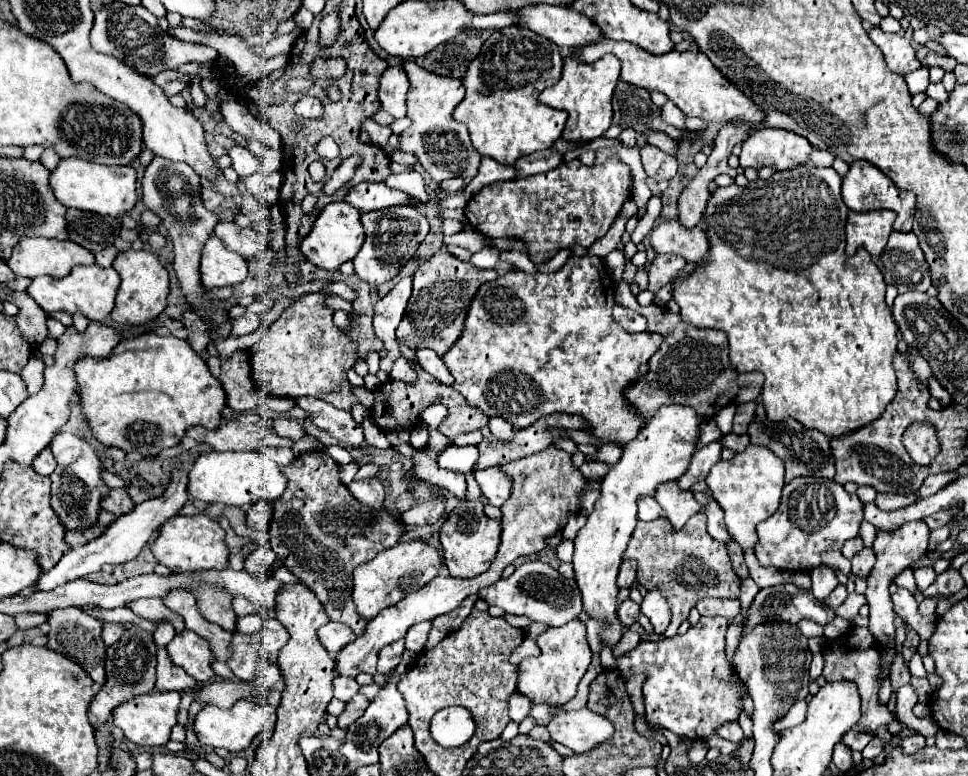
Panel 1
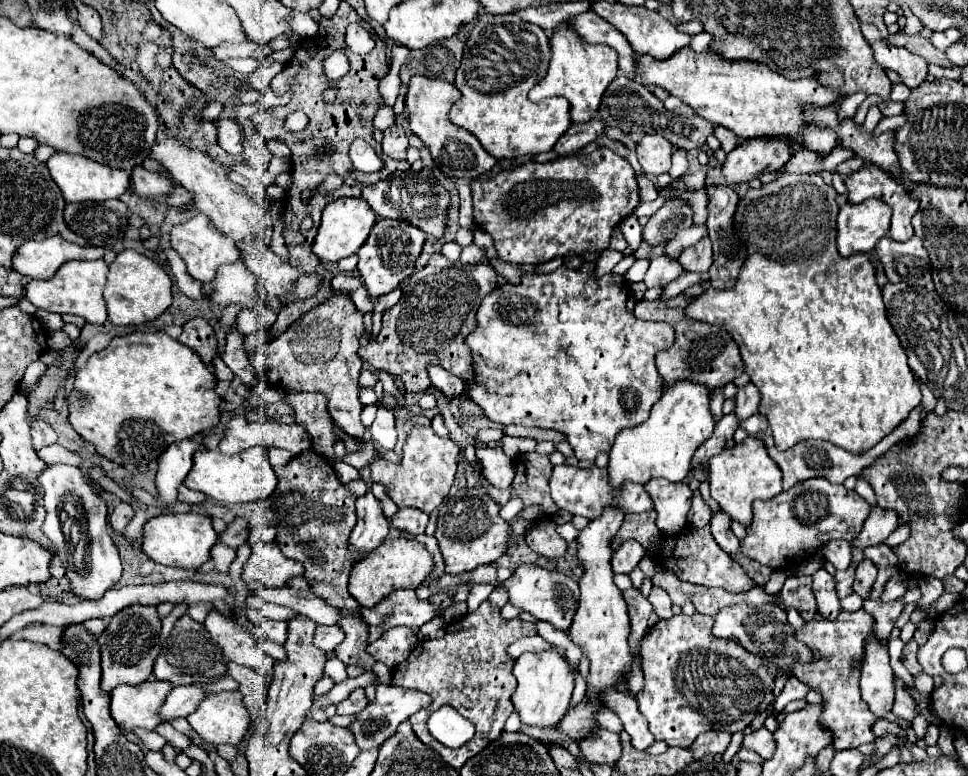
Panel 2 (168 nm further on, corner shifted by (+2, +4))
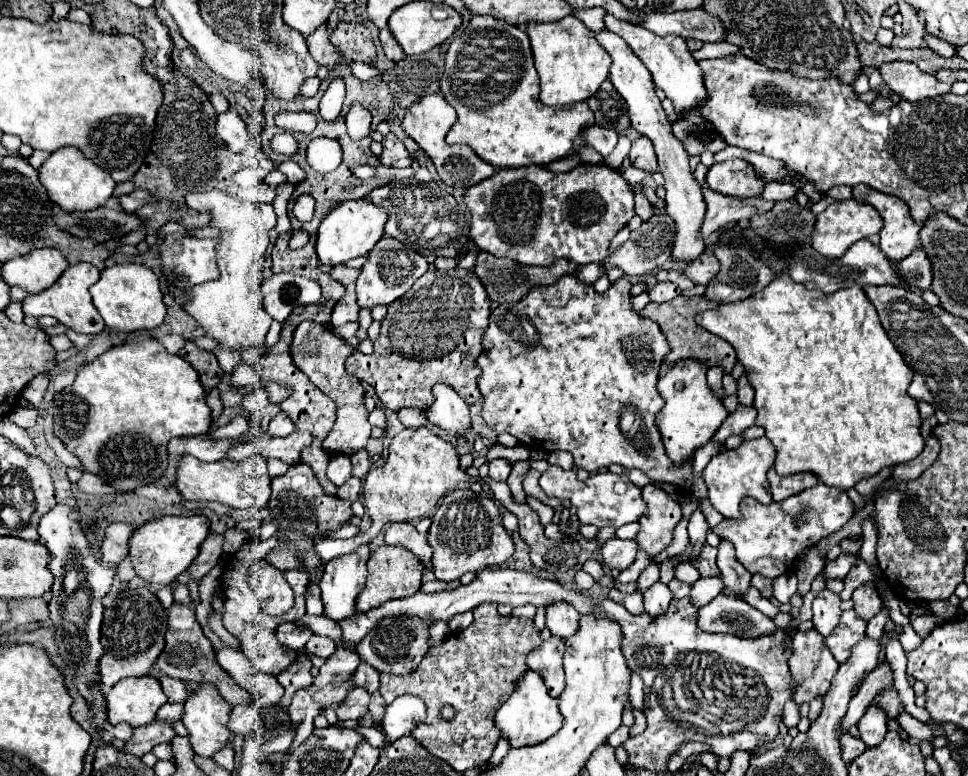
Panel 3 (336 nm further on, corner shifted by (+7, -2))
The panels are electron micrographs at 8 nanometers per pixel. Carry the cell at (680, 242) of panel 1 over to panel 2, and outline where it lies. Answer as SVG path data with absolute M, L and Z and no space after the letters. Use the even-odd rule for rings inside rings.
M703 238L699 244L683 250L683 254L679 256L679 262L687 272L707 272L713 264L711 240Z

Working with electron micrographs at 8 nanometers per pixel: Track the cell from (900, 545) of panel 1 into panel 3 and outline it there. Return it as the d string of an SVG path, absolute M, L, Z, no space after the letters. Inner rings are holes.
M868 706L864 716L858 722L858 730L860 730L860 738L866 742L868 748L878 746L882 742L882 738L886 736L888 728L886 728L886 712L880 706Z

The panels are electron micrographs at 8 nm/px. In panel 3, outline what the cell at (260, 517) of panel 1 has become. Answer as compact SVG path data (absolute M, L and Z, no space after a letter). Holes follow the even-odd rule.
M210 534L204 540L204 544L200 548L200 554L196 556L188 574L192 574L196 580L200 580L206 572L210 572L216 566L220 554L222 554L222 544L224 544L224 534Z

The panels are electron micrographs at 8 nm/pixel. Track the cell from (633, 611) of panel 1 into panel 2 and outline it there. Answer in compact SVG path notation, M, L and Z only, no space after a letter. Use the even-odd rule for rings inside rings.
M637 588L623 590L623 600L629 606L629 618L631 618L629 642L635 648L637 656L639 656L639 642L643 640L643 636L649 628L649 622L653 620L653 606Z

